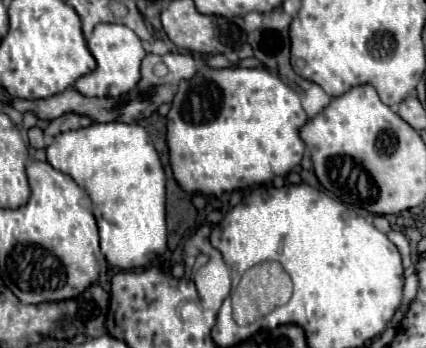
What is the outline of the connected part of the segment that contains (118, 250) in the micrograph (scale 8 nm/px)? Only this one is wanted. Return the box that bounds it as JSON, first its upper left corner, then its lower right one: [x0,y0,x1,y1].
[46,123,166,271]

